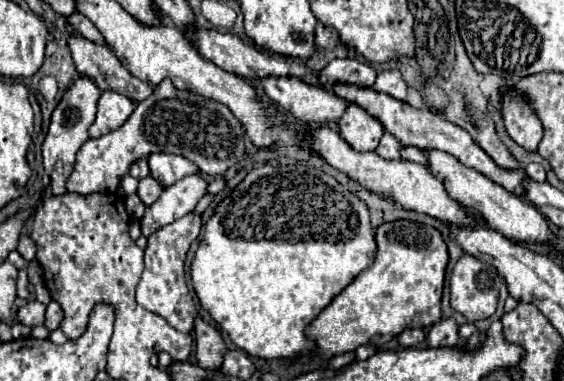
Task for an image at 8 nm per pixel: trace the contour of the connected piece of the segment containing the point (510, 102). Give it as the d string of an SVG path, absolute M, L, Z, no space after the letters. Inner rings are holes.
M508 89L502 97L502 119L508 135L528 151L536 151L542 141L542 121L518 89Z

